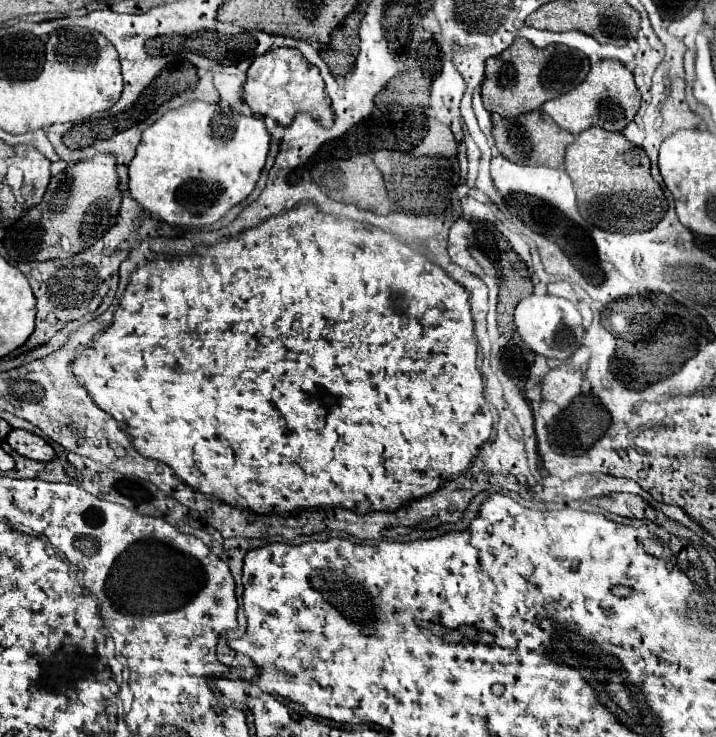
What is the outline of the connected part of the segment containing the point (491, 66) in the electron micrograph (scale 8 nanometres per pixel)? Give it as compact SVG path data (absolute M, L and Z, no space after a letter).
M515 39L509 49L501 55L485 61L485 81L481 87L483 105L489 113L499 113L501 117L517 117L541 105L549 99L561 97L571 91L571 83L577 85L589 73L589 59L585 53L573 49L573 55L567 47L549 45L545 49L533 47L525 39Z

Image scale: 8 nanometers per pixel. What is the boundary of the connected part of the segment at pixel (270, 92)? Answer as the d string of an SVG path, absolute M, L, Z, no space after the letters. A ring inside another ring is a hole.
M279 47L275 51L259 55L251 63L251 67L247 71L243 99L253 109L253 113L271 117L283 127L291 125L295 113L299 113L299 111L311 113L323 127L333 125L331 101L325 95L325 87L323 87L319 69L315 65L311 65L309 61L305 61L305 57L297 49L291 49L291 47Z

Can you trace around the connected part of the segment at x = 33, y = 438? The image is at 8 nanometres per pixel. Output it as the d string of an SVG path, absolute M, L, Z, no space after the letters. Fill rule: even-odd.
M11 429L11 433L7 435L7 443L23 457L29 459L37 459L37 461L49 461L55 457L53 447L41 439L39 435L25 431L25 429Z

